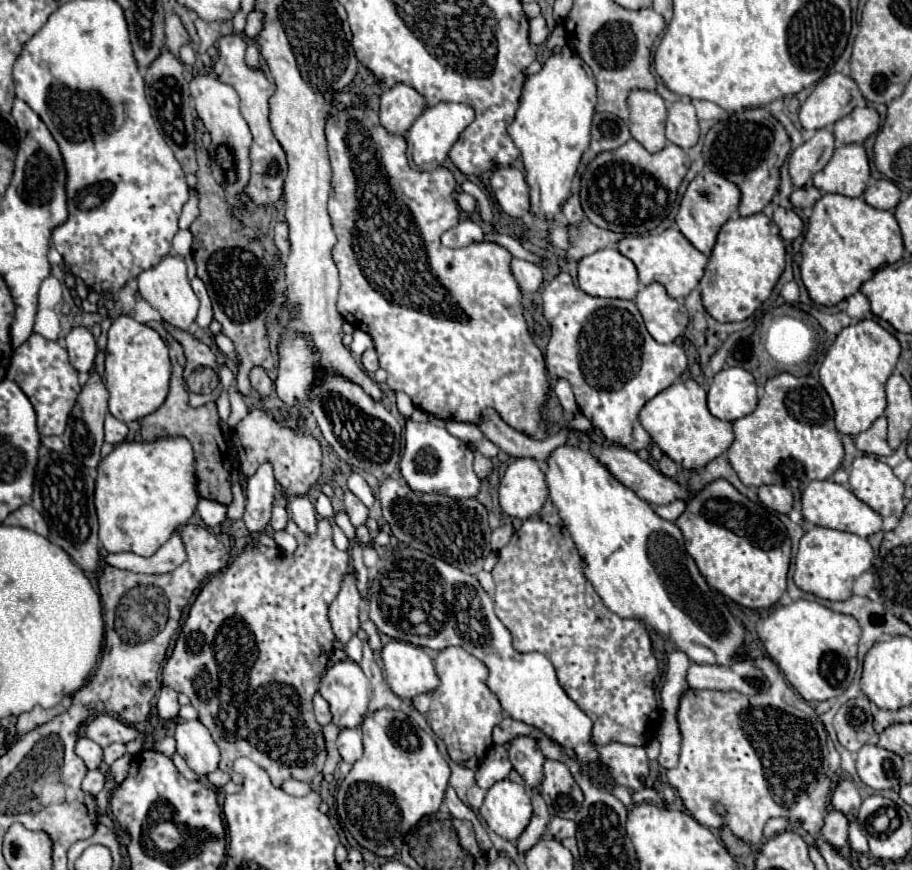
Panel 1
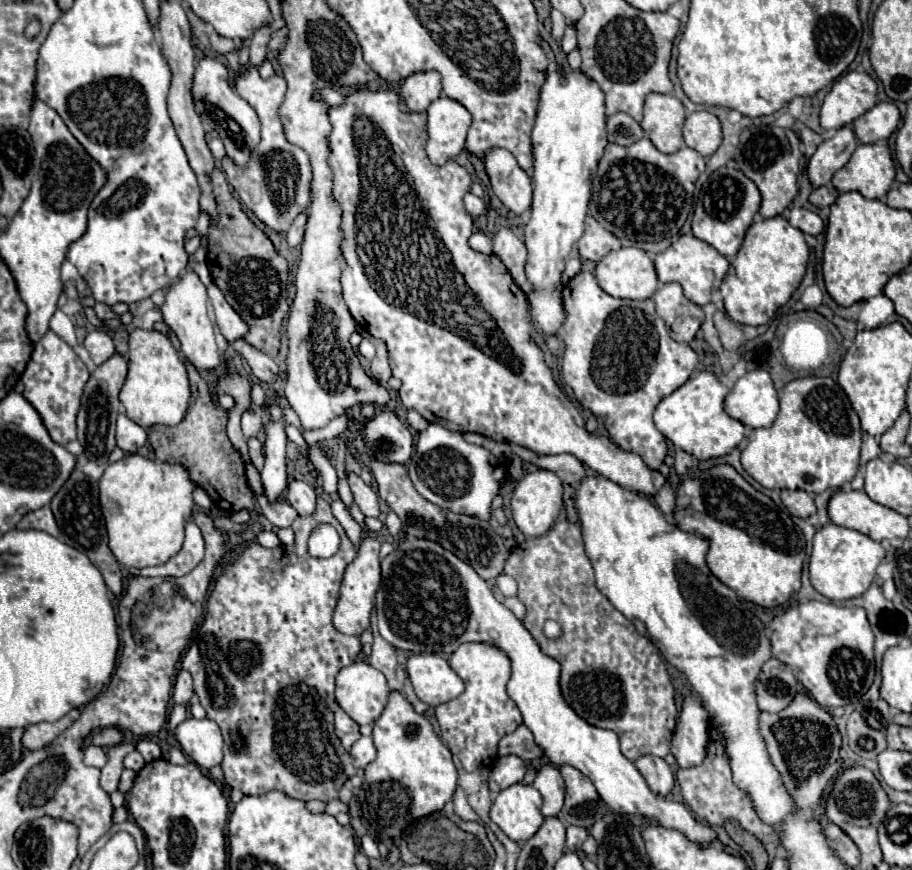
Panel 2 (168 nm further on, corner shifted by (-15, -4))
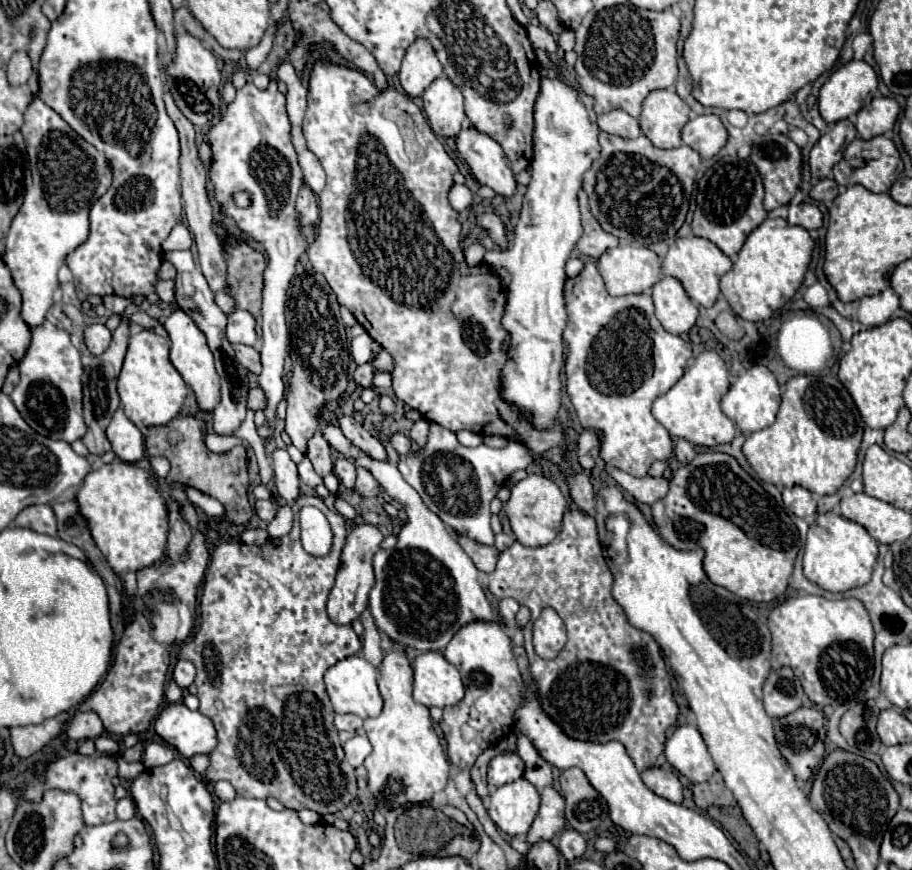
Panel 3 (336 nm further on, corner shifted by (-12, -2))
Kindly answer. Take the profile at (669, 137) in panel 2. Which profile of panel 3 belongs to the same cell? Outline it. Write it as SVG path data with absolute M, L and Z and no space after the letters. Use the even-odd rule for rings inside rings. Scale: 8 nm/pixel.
M653 90L645 102L639 116L643 134L657 148L679 148L681 128L689 122L691 108L673 90Z

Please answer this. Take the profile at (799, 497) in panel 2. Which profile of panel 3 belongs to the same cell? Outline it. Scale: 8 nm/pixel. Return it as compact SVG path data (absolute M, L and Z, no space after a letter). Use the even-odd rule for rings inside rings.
M793 486L793 488L785 488L783 490L783 504L789 512L793 512L799 518L807 518L813 516L817 510L817 502L813 500L811 492L801 488L801 486Z

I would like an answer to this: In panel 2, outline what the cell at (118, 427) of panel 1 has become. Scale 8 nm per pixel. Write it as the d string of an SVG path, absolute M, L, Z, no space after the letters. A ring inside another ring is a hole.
M124 414L118 416L118 426L116 426L116 442L124 450L124 454L134 454L146 444L146 430L126 418Z

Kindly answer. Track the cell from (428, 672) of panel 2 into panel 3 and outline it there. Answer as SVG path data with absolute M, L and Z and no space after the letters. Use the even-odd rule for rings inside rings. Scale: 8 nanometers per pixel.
M423 652L413 660L413 698L423 706L445 708L463 700L459 670L441 652Z

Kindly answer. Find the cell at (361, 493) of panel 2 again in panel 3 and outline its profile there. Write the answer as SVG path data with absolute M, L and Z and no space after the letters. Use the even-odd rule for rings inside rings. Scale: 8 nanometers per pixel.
M337 458L335 466L333 466L335 476L341 480L341 484L345 488L353 488L355 486L355 476L357 476L357 468L353 462L349 462L347 458Z

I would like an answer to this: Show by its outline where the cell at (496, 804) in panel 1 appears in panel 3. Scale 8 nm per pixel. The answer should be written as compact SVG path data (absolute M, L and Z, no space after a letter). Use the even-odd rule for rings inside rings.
M519 778L497 788L489 796L487 812L499 830L509 836L519 836L527 834L527 830L531 828L539 810L539 802L541 796L537 788L525 778Z

